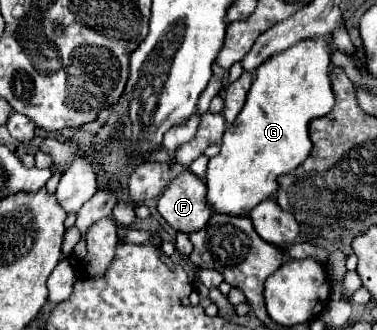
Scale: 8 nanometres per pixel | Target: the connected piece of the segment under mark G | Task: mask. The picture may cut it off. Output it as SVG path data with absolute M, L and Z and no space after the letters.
M331 35L327 37L307 37L285 53L271 55L263 65L255 69L255 79L251 83L251 91L247 93L247 101L233 121L225 129L221 139L221 151L209 159L207 167L207 201L213 211L225 215L245 215L257 203L267 199L277 191L277 177L293 171L301 165L311 153L309 139L309 123L317 117L325 117L333 105L335 95L331 91L329 81L329 63L331 63Z

